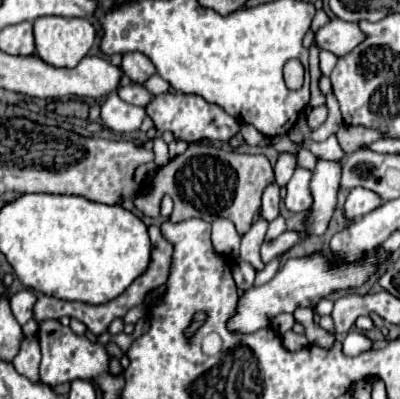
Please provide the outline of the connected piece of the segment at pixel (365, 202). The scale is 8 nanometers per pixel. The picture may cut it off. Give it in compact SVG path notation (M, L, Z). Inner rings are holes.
M354 187L350 191L350 195L346 197L346 203L344 203L344 217L348 221L354 221L370 211L374 211L376 207L382 205L382 199L378 193L370 191L370 189L364 189L364 187Z

